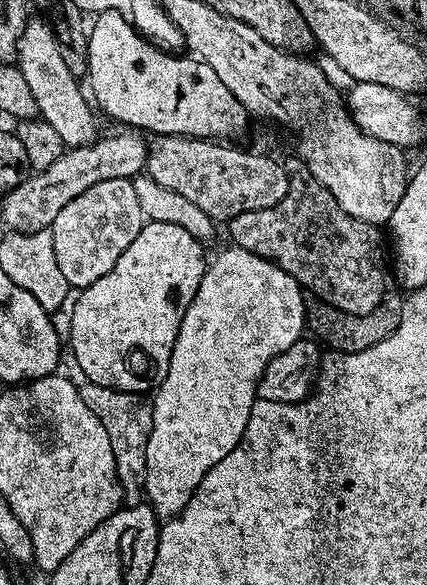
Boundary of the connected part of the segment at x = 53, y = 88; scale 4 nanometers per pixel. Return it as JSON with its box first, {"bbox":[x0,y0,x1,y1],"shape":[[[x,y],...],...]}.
{"bbox":[16,18,99,148],"shape":[[[31,18],[27,22],[18,42],[16,66],[24,73],[28,89],[32,89],[32,97],[38,106],[38,115],[48,125],[52,125],[56,133],[60,133],[67,148],[84,147],[95,142],[99,134],[98,123],[94,120],[95,108],[88,99],[86,104],[86,99],[78,88],[79,80],[72,73],[68,73],[68,65],[64,65],[64,60],[60,57],[60,45],[56,45],[54,31],[45,18]]]}

